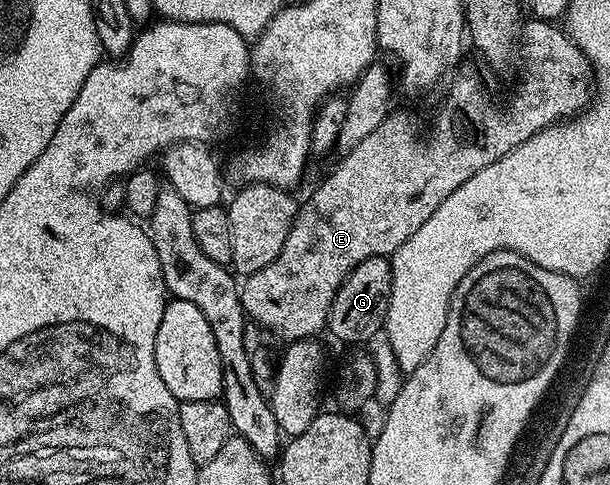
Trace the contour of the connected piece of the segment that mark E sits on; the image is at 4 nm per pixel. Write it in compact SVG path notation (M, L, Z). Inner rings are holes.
M535 17L529 20L522 27L524 72L516 87L516 96L505 105L504 111L488 96L478 76L453 74L452 84L444 95L444 107L437 109L432 132L425 137L424 143L420 140L419 129L406 116L389 113L374 133L369 133L361 143L354 145L354 149L343 152L341 159L344 160L325 177L324 184L305 203L303 200L279 257L266 265L266 269L258 269L258 273L243 280L239 288L240 300L245 316L255 326L285 341L319 336L319 331L327 328L328 314L338 289L350 272L362 265L362 261L396 251L412 233L430 221L430 213L434 213L434 209L438 209L438 205L442 205L462 181L470 181L478 169L494 165L494 161L506 157L506 153L534 137L534 133L544 127L565 122L588 106L594 95L594 72L582 49L578 49L578 45L574 45L572 38L555 22Z

